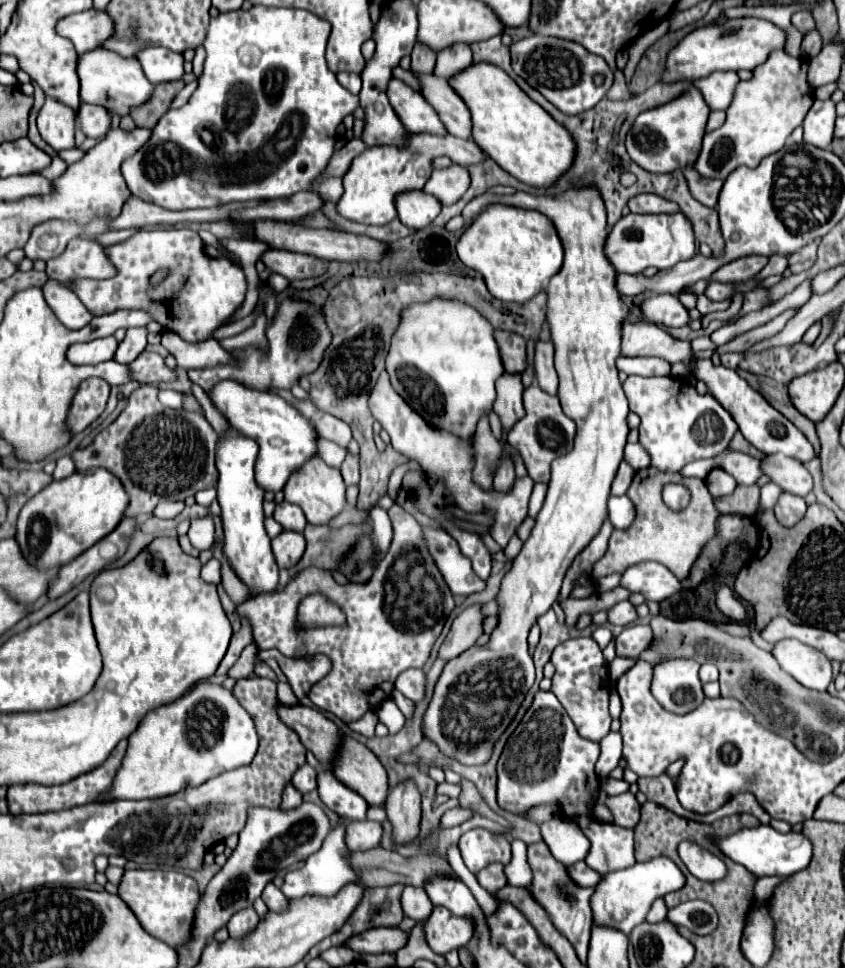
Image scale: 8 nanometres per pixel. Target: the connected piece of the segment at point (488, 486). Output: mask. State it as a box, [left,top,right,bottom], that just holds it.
[470,417,502,491]

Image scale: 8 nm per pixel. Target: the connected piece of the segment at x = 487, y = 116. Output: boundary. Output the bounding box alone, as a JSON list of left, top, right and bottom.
[450,63,576,189]

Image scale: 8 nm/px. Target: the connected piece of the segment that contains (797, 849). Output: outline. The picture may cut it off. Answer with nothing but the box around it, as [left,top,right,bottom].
[718,825,812,877]

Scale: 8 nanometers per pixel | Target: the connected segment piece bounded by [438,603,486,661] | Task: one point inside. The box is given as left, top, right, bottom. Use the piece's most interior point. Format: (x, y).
(467, 627)

